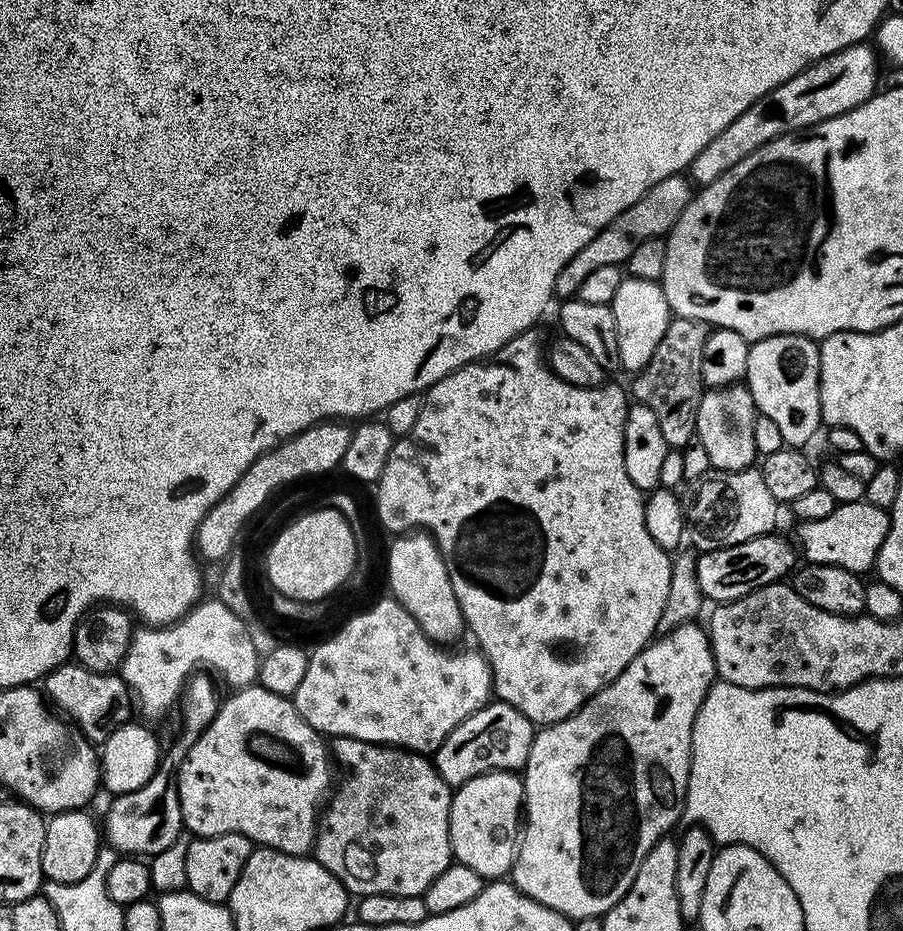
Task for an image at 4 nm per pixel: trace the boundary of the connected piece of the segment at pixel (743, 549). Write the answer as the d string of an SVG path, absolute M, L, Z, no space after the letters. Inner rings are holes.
M776 535L750 538L750 542L738 542L738 546L700 552L696 557L696 564L698 586L701 588L703 599L708 602L712 600L711 602L716 604L725 604L742 598L762 586L783 581L797 567L798 552L793 541L791 544L790 541Z

